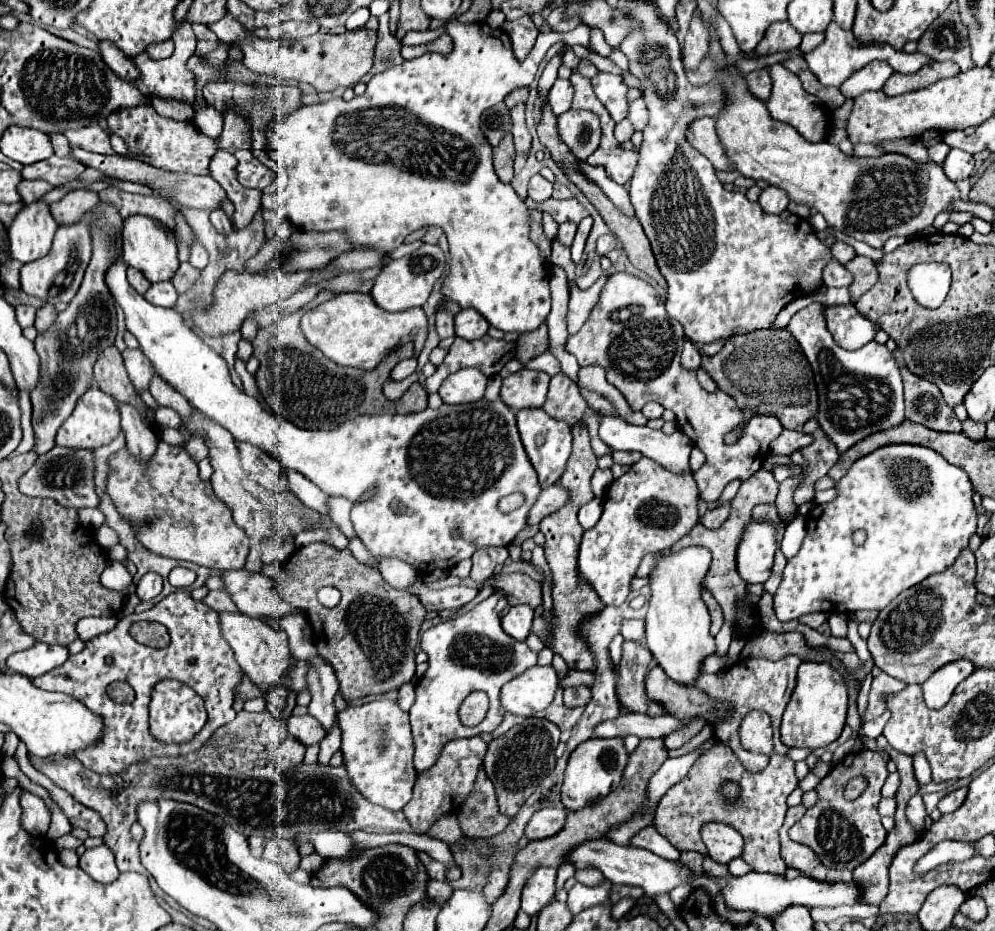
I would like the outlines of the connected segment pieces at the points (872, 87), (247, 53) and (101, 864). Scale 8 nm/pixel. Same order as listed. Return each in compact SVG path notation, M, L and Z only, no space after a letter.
M876 61L870 63L858 71L854 71L842 85L840 91L844 97L848 99L856 99L866 91L880 91L882 85L886 83L886 79L894 73L894 69L884 63L884 61Z
M228 11L220 21L208 27L218 35L222 43L240 47L240 51L244 53L244 65L250 71L258 75L270 75L270 77L310 83L316 91L334 91L336 87L352 87L370 71L374 63L376 31L370 31L370 29L346 31L342 35L316 33L304 39L294 39L294 41L290 39L266 41L266 39L258 39L246 33L242 23L234 19Z
M106 845L86 849L86 853L80 857L78 867L84 869L92 879L96 879L100 883L114 883L120 877L114 855Z

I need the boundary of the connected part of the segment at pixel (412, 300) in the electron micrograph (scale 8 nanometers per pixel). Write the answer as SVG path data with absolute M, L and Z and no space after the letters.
M422 243L422 247L416 253L390 261L384 267L384 271L376 277L376 285L372 287L372 297L374 297L376 305L386 311L406 311L410 307L420 307L430 297L434 283L444 273L444 267L446 267L446 257L444 257L442 249L438 245Z

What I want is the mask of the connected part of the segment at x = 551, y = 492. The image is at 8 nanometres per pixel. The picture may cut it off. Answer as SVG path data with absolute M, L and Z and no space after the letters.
M548 487L540 493L538 501L532 505L530 513L528 513L528 525L540 523L544 517L548 517L550 513L558 511L558 507L564 505L564 499L568 499L568 495L564 495L562 487Z

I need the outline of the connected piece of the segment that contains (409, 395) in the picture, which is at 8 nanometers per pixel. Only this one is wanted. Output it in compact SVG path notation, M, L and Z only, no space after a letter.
M314 301L288 315L284 321L258 331L256 339L252 341L254 357L260 361L256 383L264 401L276 415L286 417L290 423L302 429L336 429L356 415L372 415L384 411L416 413L426 409L428 393L420 387L420 383L410 385L410 389L398 401L388 401L382 395L382 383L390 377L394 365L402 359L414 357L412 343L388 353L384 357L384 363L380 363L380 367L372 371L336 365L328 357L324 357L322 351L312 347L300 331L300 317L310 307L314 307Z

